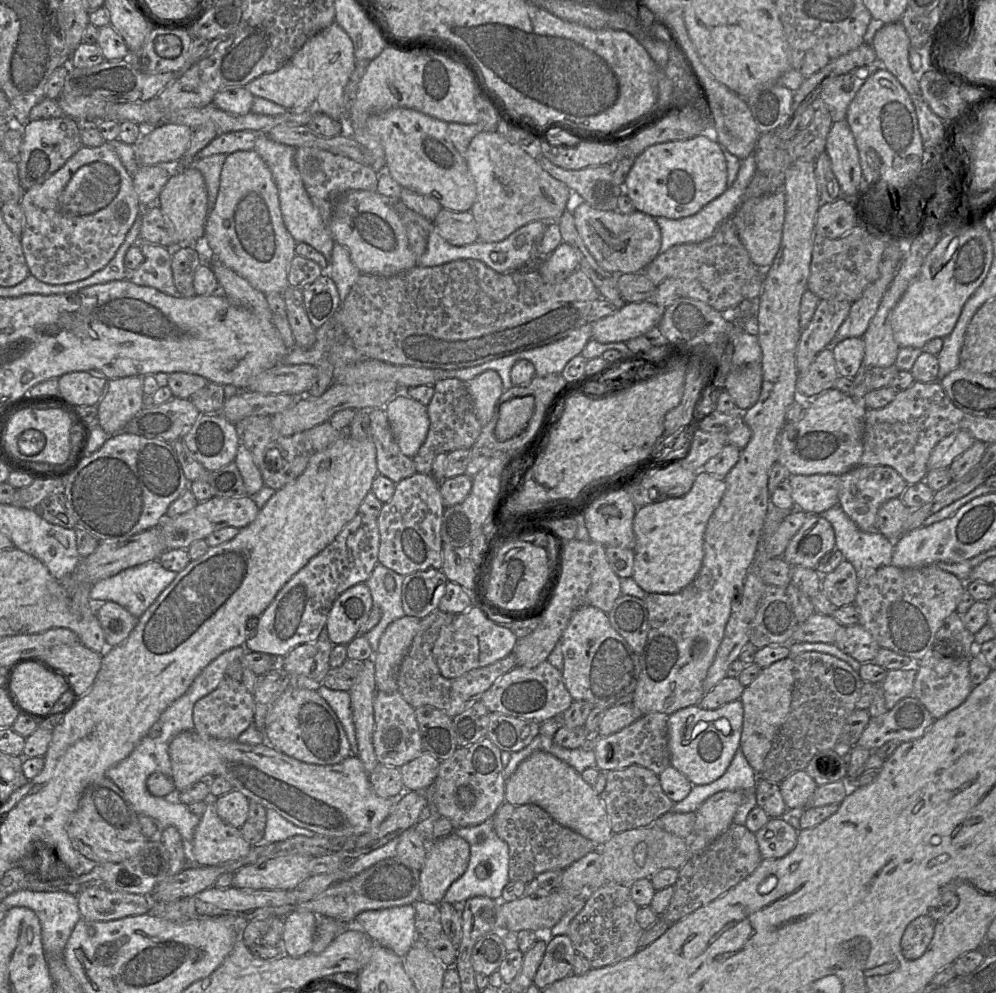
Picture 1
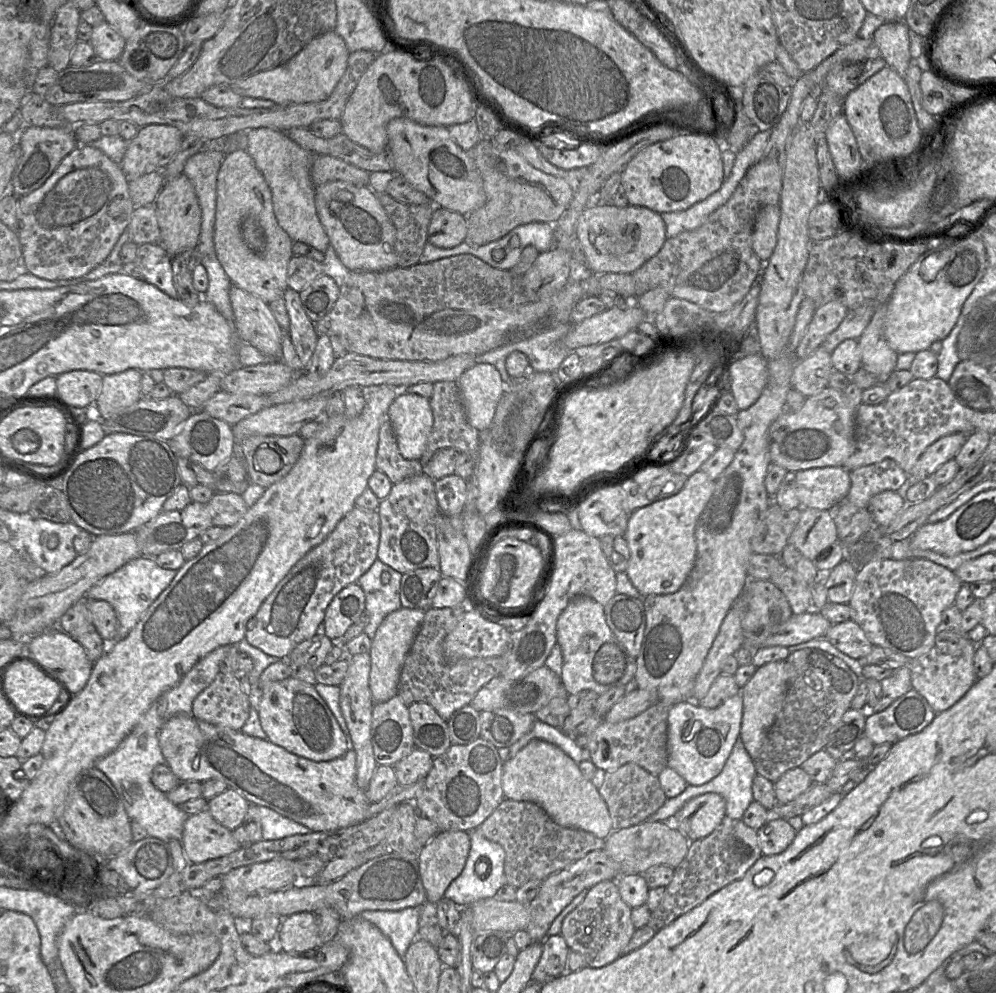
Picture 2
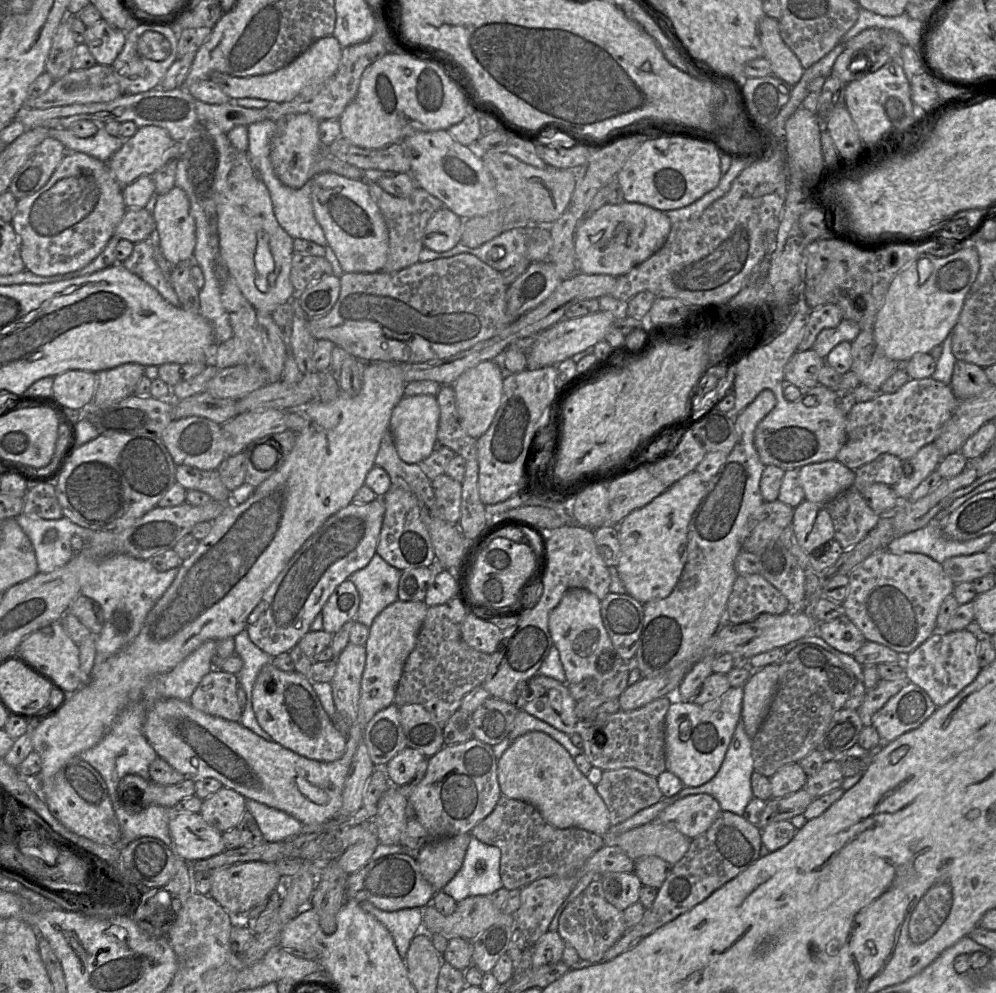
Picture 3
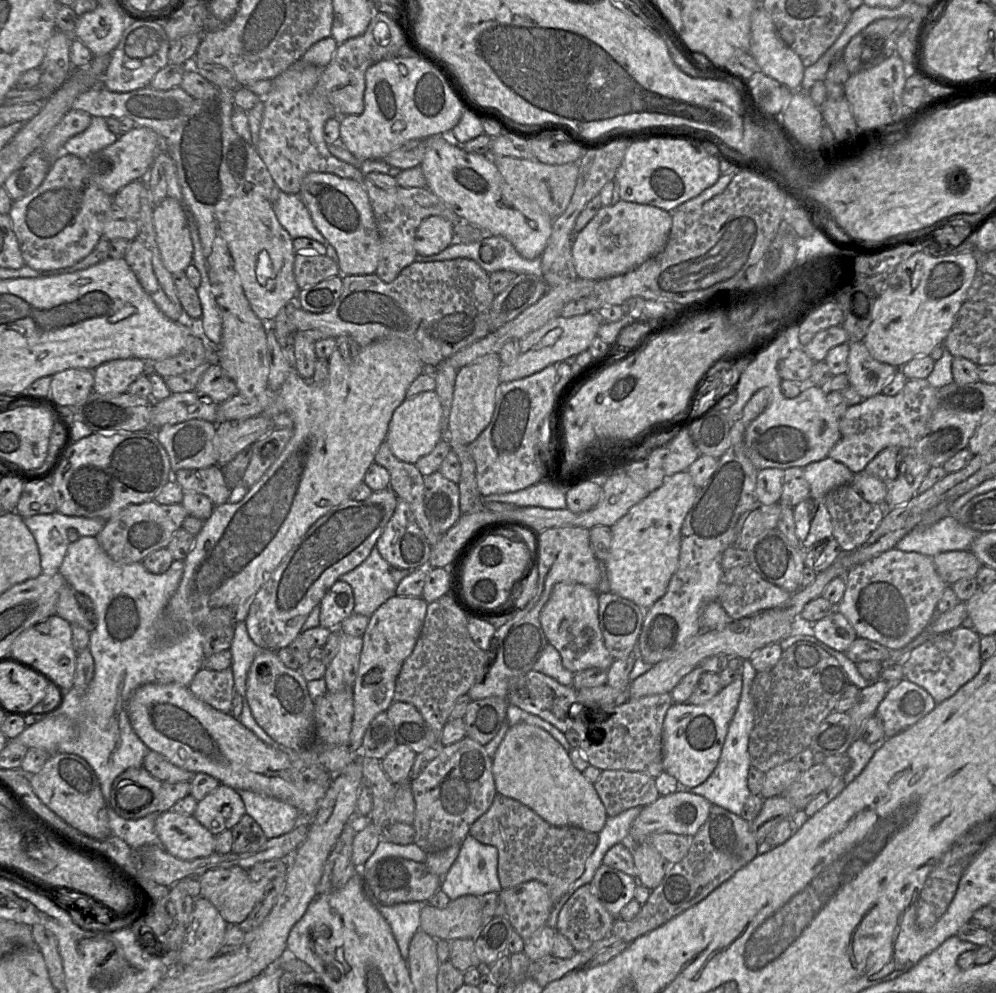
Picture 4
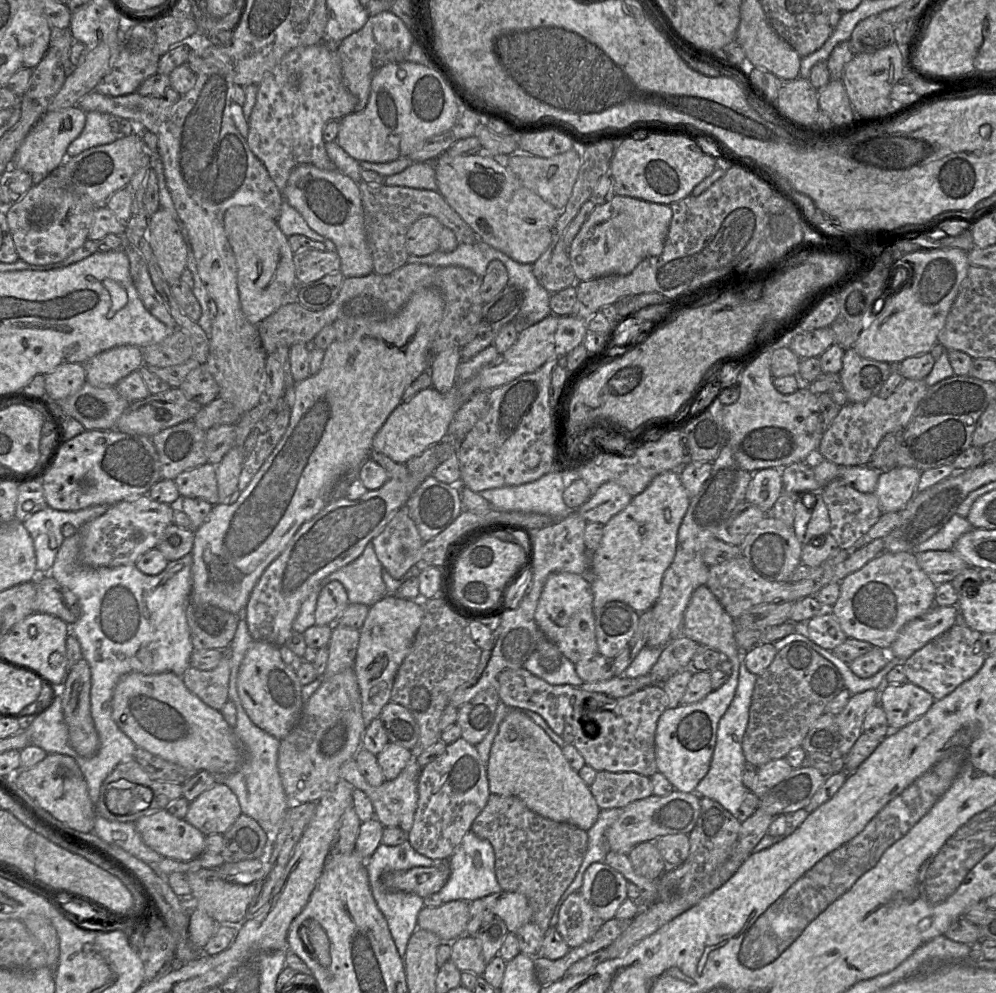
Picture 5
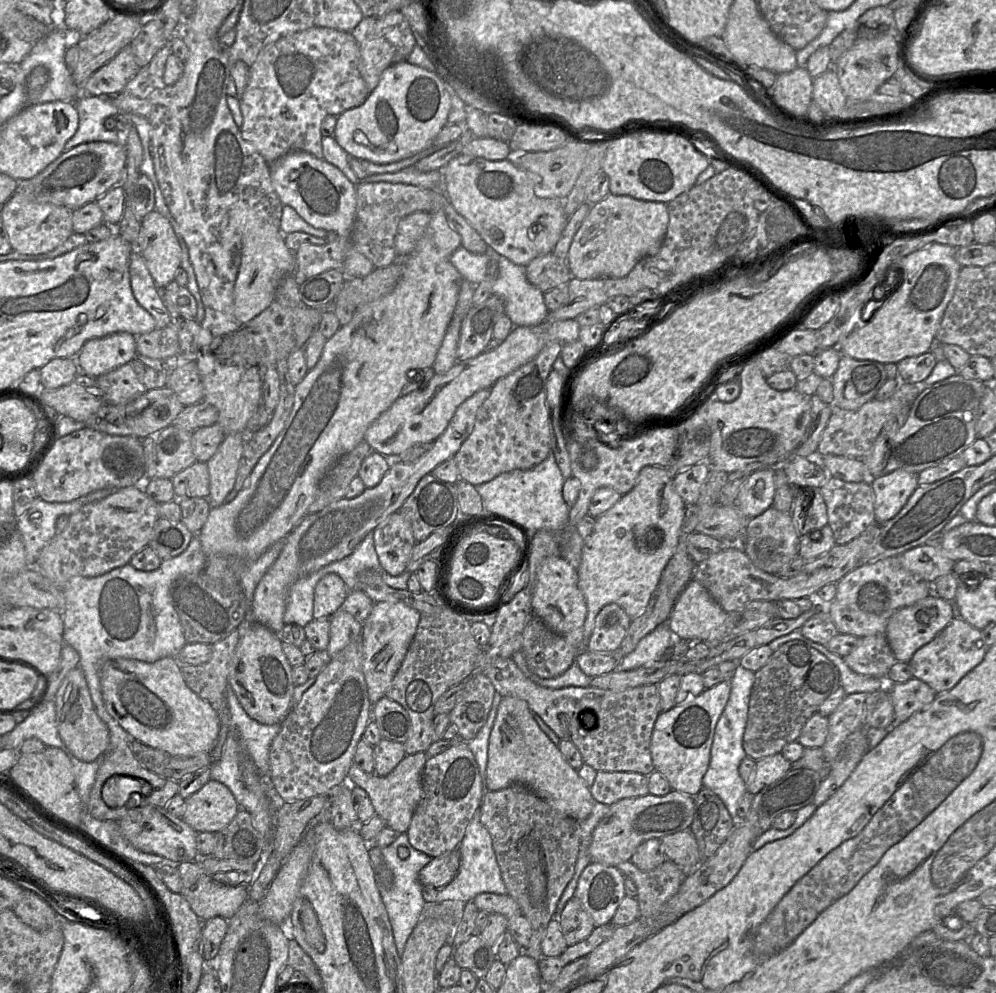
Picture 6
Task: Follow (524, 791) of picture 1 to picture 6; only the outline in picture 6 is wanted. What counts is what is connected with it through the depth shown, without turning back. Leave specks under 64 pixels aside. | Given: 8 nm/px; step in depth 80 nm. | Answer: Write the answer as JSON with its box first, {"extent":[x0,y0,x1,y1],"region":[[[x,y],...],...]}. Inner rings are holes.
{"extent":[485,697,596,822],"region":[[[502,697],[489,738],[485,791],[498,791],[514,784],[528,787],[553,809],[578,822],[588,818],[596,802],[590,793],[590,788],[579,776],[577,770],[571,767],[559,748],[538,726],[528,703],[515,697]]]}

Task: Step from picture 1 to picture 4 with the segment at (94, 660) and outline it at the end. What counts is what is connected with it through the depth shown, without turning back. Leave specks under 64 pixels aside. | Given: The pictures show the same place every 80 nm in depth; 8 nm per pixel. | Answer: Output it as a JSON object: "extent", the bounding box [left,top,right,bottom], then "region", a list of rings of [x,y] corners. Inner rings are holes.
{"extent":[9,615,78,691],"region":[[[57,615],[23,631],[13,642],[9,657],[27,663],[50,676],[68,691],[74,687],[74,677],[78,654],[72,644],[71,624]]]}

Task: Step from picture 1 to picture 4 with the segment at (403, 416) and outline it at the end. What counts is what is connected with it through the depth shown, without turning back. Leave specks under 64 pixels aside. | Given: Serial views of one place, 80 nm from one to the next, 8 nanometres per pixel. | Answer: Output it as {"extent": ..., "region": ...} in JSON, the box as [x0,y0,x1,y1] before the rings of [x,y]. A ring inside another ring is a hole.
{"extent":[385,391,444,464],"region":[[[426,391],[406,398],[393,413],[385,441],[399,460],[415,464],[443,439],[443,416],[444,410],[436,391]]]}

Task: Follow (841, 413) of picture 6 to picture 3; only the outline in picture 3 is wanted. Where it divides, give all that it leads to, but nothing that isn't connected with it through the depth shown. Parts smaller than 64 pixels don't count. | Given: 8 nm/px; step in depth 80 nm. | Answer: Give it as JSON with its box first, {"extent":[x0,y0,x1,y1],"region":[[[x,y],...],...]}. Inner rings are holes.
{"extent":[835,377,958,471],"region":[[[929,377],[910,378],[894,393],[879,393],[870,401],[856,403],[846,416],[846,441],[835,460],[853,471],[884,453],[906,461],[936,439],[958,401],[950,386]]]}

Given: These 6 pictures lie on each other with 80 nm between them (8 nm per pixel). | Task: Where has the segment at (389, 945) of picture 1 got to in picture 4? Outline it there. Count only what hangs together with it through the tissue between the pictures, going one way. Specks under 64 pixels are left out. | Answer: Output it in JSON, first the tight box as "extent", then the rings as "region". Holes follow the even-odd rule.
{"extent":[369,894,427,959],"region":[[[371,894],[369,899],[390,925],[402,958],[408,959],[409,945],[414,934],[420,929],[421,910],[427,902],[384,905]]]}

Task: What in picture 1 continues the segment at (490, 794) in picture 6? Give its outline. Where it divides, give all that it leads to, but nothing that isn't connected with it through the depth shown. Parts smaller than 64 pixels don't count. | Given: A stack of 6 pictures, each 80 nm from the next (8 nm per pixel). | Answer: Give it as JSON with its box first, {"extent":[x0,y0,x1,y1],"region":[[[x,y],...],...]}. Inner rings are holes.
{"extent":[492,801,598,884],"region":[[[504,801],[492,816],[497,836],[509,847],[510,881],[525,884],[548,871],[563,871],[598,846],[579,833],[556,822],[543,808],[536,804],[512,805]]]}

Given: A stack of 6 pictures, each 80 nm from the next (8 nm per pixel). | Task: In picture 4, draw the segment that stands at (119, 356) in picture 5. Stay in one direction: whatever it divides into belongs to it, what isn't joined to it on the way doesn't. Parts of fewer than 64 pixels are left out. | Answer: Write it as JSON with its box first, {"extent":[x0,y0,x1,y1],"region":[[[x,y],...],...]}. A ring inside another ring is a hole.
{"extent":[93,358,146,395],"region":[[[139,358],[116,359],[93,370],[93,391],[101,395],[121,395],[139,376],[144,374],[146,361]]]}

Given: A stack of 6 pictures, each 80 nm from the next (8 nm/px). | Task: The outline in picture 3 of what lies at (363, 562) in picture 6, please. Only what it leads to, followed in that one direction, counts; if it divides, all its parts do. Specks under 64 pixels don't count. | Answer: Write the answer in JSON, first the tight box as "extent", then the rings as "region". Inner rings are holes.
{"extent":[348,553,402,628],"region":[[[375,553],[369,564],[348,577],[360,595],[355,621],[370,628],[374,619],[398,599],[402,571],[388,564]]]}

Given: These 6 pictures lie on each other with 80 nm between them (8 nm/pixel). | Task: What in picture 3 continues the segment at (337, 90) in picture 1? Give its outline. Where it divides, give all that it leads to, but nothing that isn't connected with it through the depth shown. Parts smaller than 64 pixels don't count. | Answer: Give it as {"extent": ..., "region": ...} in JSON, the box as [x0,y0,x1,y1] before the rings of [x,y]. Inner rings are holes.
{"extent":[210,36,342,102],"region":[[[334,36],[324,37],[314,42],[308,49],[285,67],[264,75],[235,77],[222,72],[213,72],[210,80],[230,98],[255,98],[270,102],[286,102],[300,95],[308,87],[317,87],[331,78],[338,70],[342,57],[342,47]]]}

